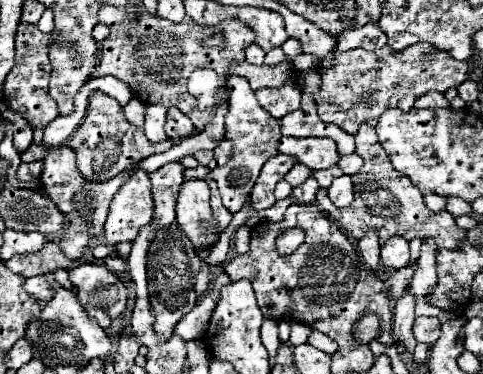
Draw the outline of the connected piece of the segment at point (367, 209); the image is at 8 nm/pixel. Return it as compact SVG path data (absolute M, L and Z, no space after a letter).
M362 124L354 138L356 138L356 154L364 158L362 172L352 176L354 192L356 192L354 202L348 208L336 208L336 206L330 206L330 198L324 194L322 188L316 194L316 204L326 212L330 220L338 222L338 226L348 238L360 240L362 236L368 234L368 230L374 230L378 232L380 244L384 244L392 236L402 236L406 240L434 236L440 248L460 248L462 244L466 244L466 232L454 222L454 218L446 210L438 214L428 210L420 190L412 186L406 176L394 170L372 126Z

